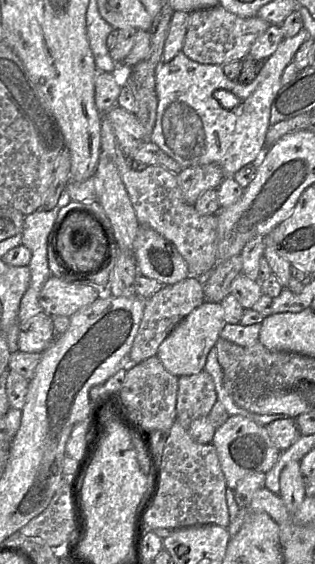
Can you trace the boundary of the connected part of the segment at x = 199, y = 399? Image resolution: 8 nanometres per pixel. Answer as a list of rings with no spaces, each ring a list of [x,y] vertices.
[[[205,370],[178,377],[176,422],[185,429],[192,421],[207,417],[216,402],[214,381]]]

